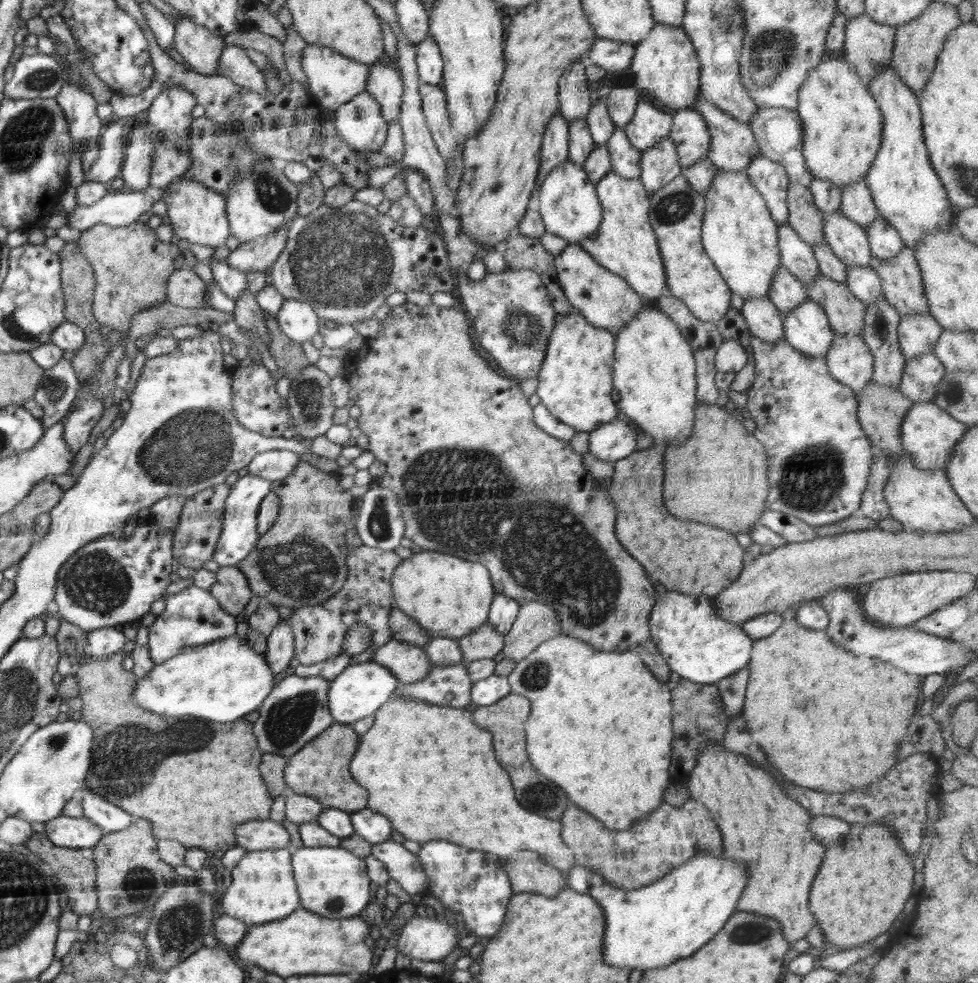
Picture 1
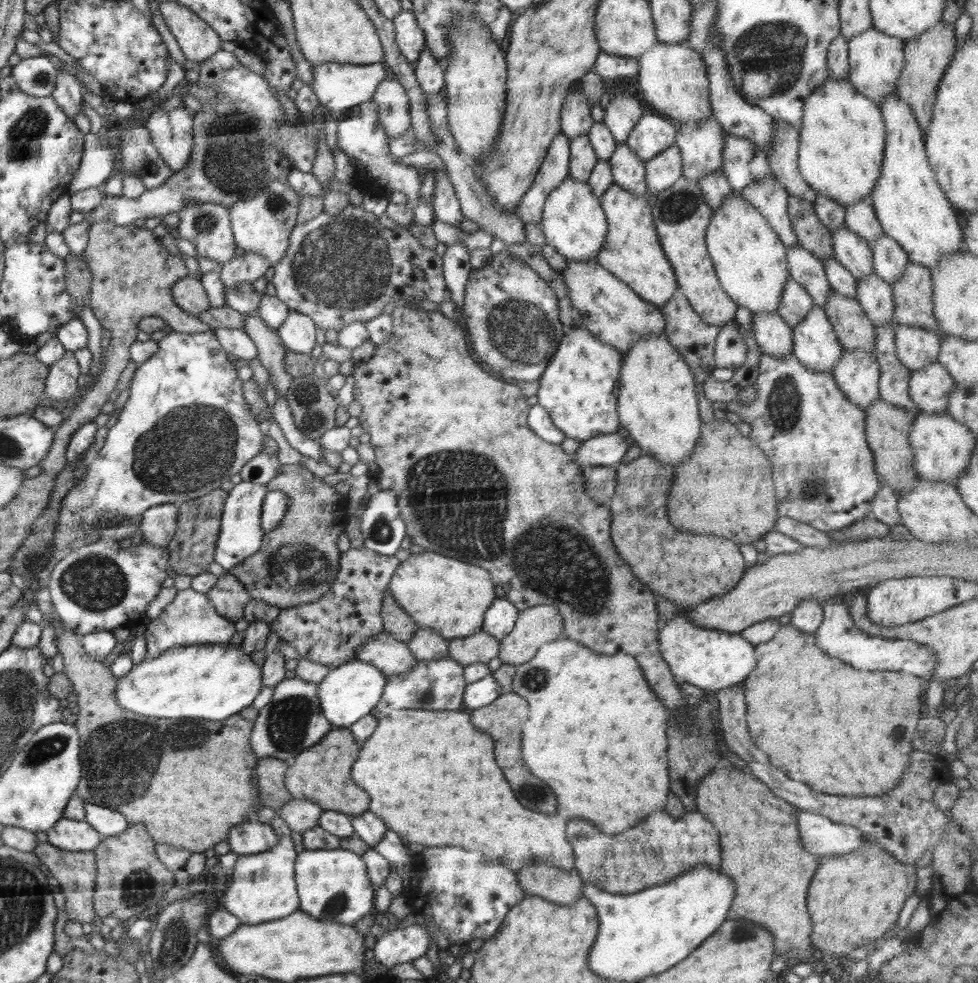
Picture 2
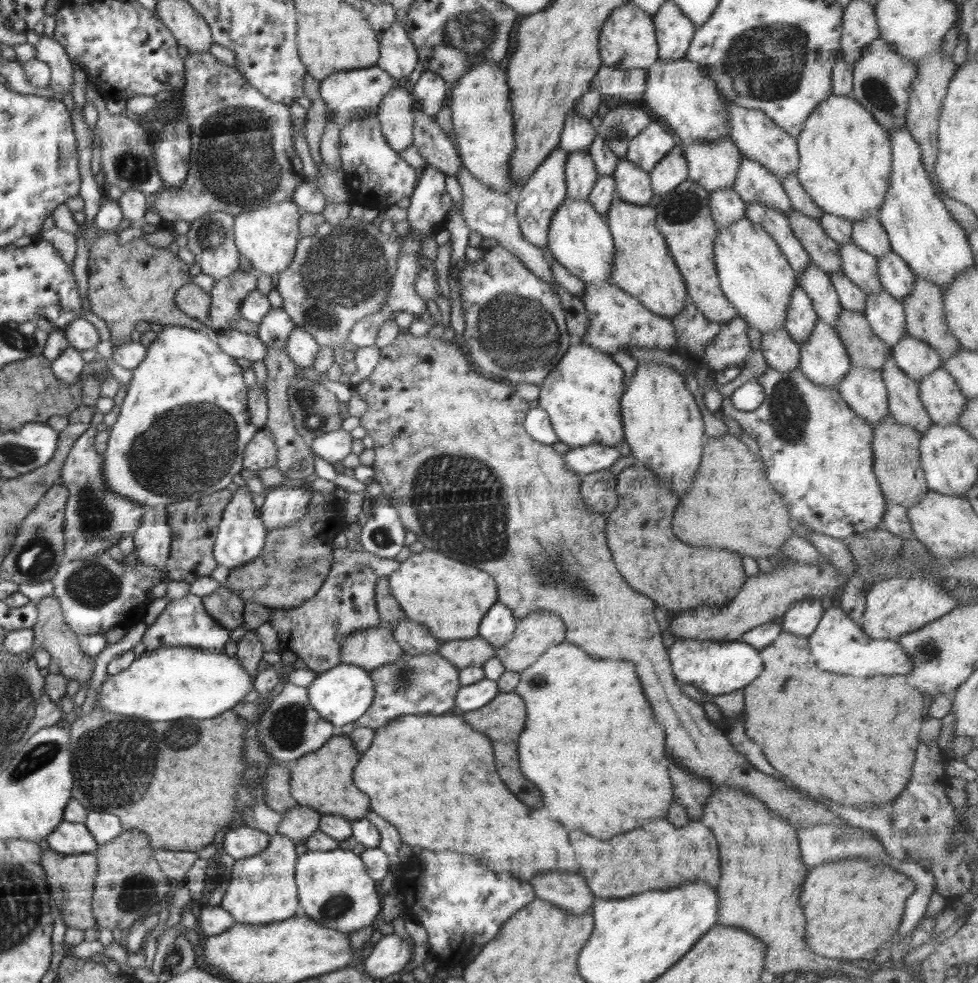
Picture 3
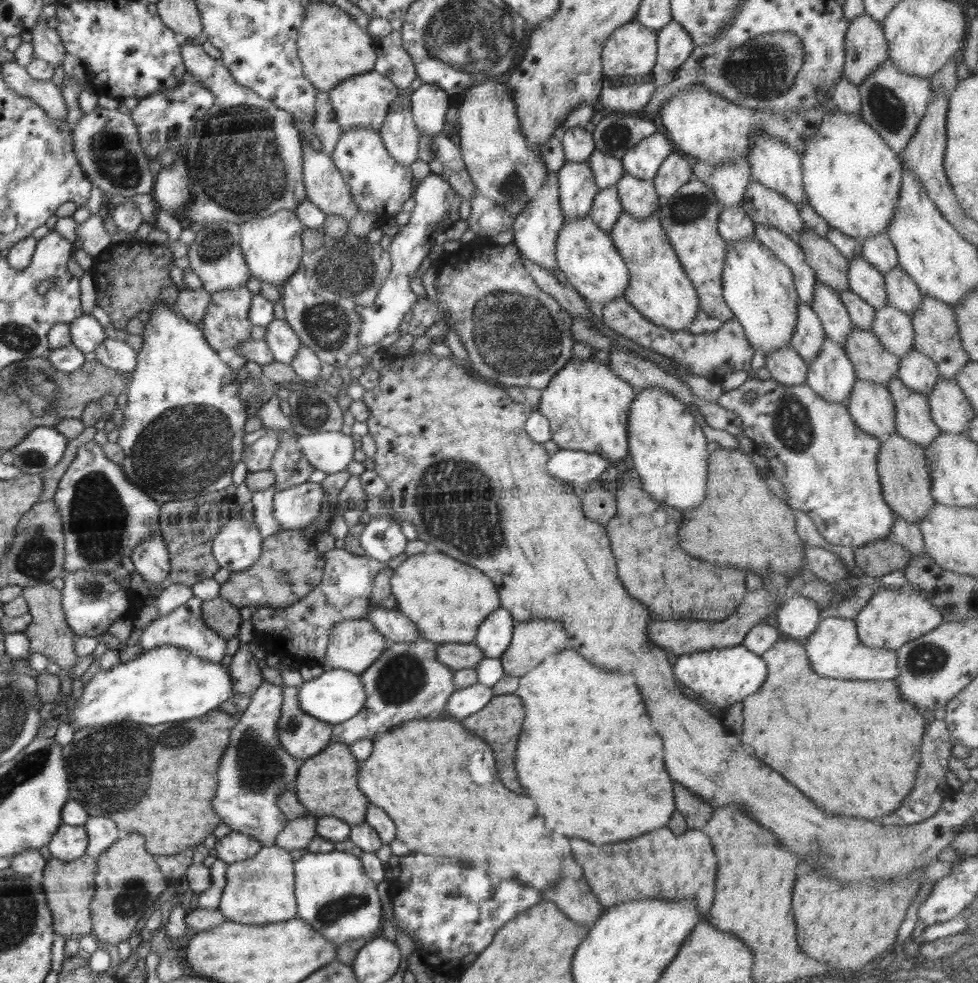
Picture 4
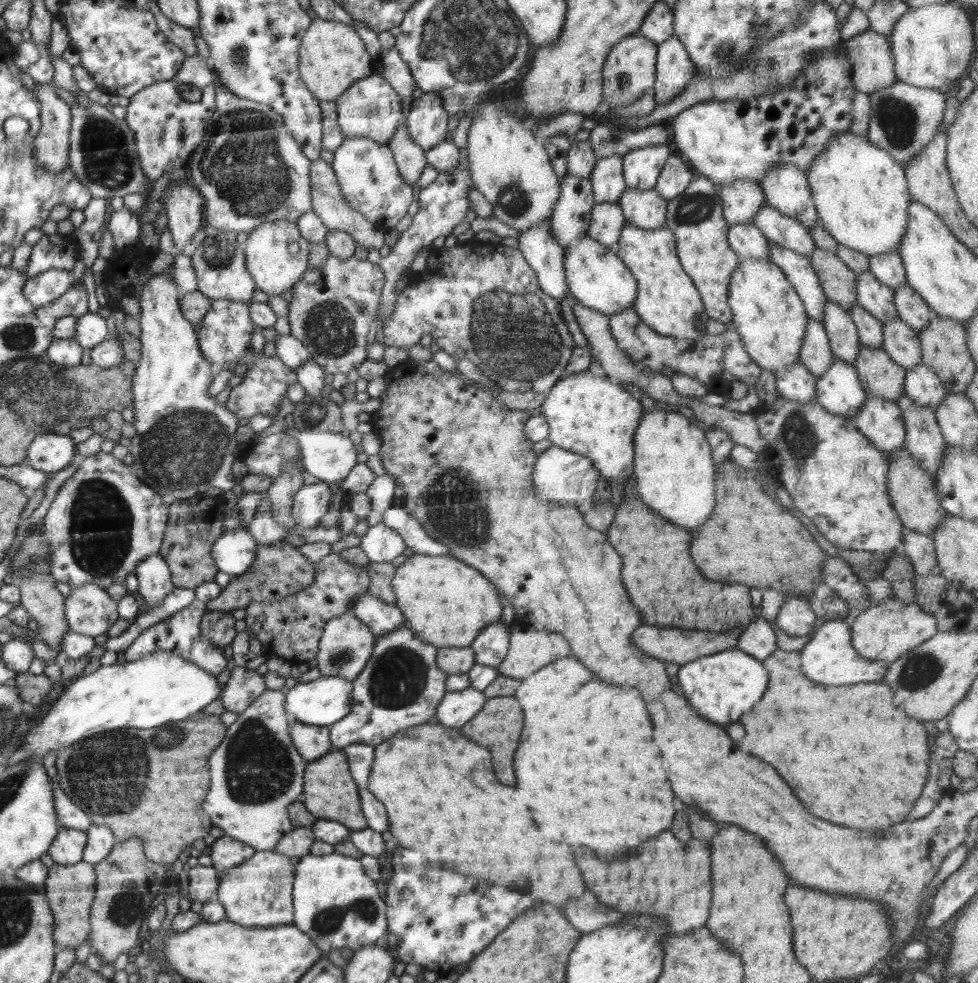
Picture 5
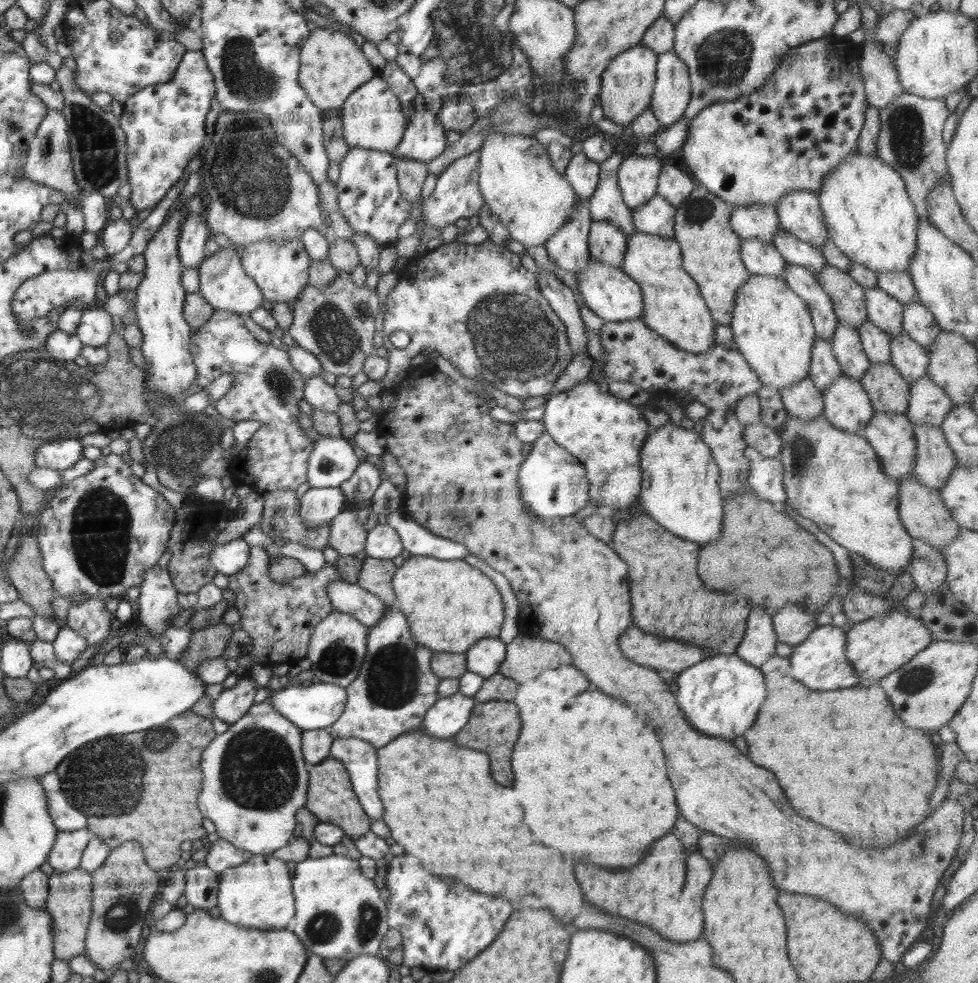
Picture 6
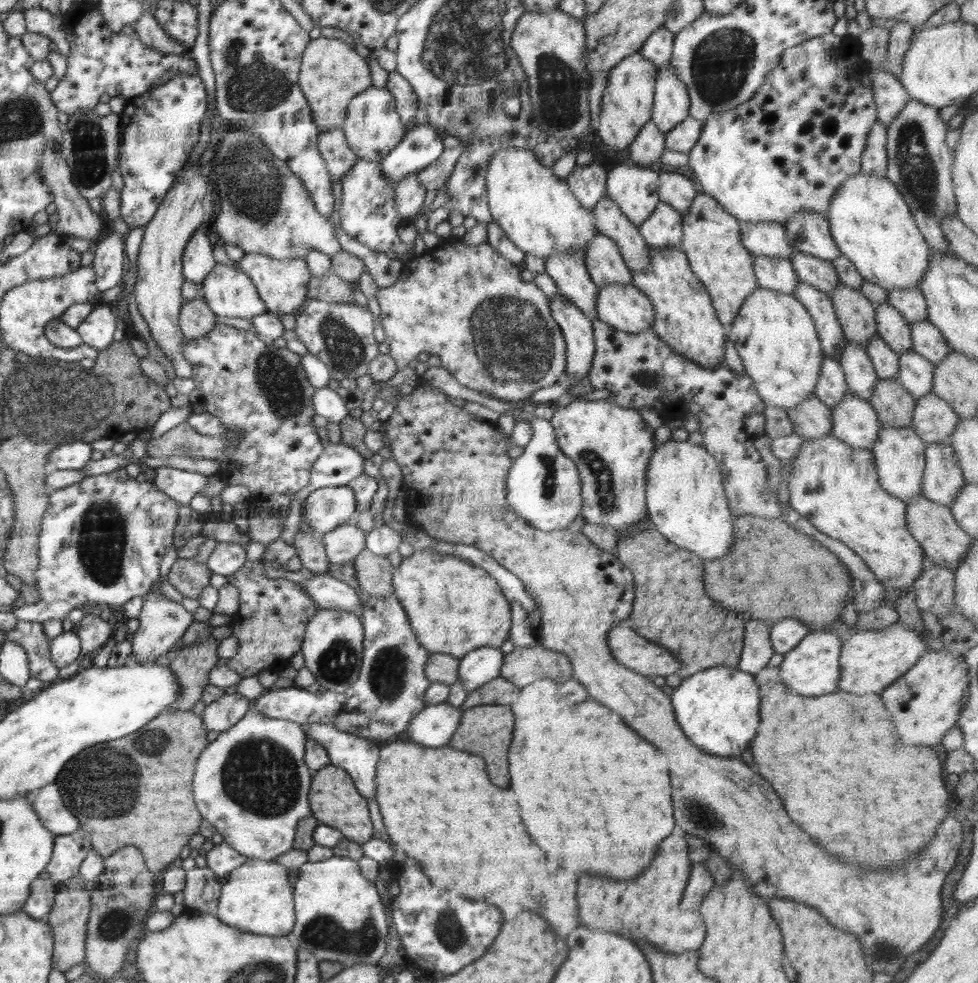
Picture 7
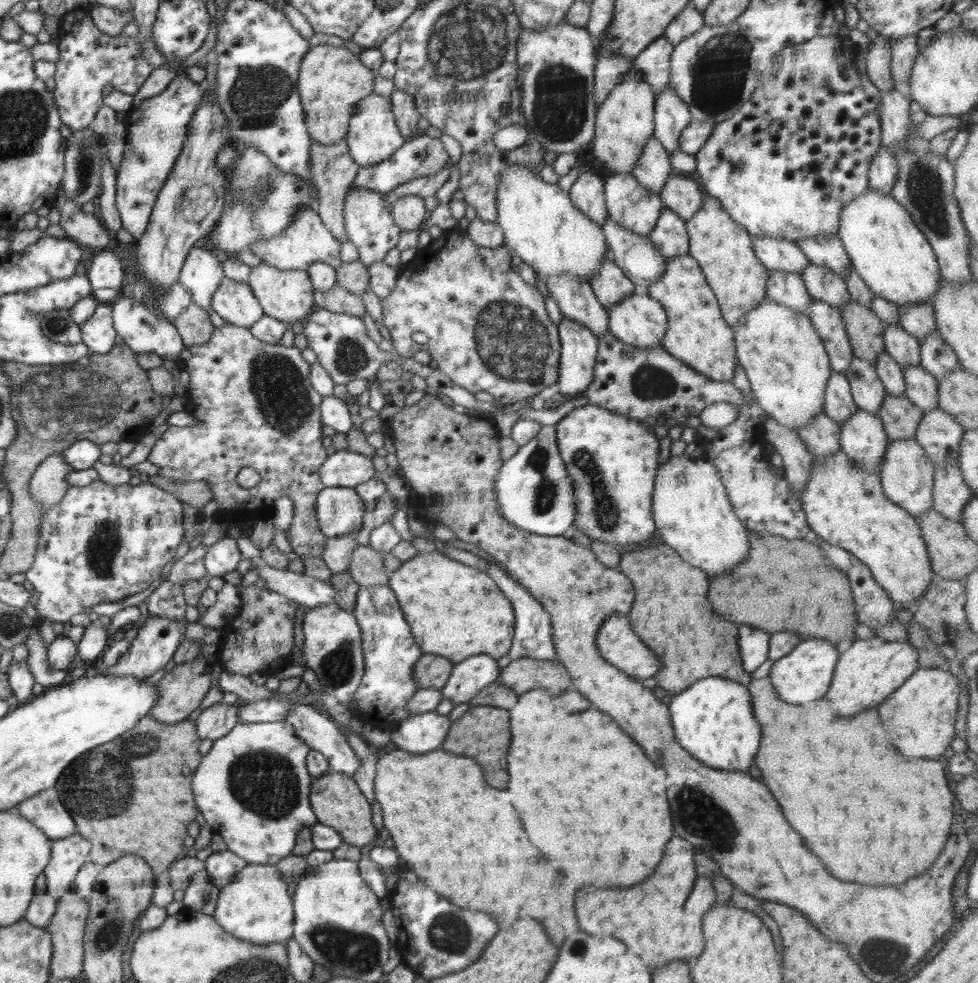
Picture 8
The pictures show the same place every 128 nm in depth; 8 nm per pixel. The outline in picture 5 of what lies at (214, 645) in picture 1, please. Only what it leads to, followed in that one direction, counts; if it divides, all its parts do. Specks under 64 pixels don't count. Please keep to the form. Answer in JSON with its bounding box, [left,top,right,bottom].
[18,650,223,758]

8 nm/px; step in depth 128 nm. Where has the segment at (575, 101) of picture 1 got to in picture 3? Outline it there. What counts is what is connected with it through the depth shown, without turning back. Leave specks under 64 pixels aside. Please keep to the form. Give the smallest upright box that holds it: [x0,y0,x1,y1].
[559,111,597,155]

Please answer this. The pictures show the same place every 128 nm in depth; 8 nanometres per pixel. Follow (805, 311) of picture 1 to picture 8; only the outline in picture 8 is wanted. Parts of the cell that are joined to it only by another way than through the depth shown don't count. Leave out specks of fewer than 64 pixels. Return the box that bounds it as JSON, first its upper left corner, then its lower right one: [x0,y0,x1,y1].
[840,408,889,474]

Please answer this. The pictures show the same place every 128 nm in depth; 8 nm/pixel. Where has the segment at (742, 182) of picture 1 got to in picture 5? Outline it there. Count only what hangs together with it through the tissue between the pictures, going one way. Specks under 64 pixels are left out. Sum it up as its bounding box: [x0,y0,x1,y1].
[728,258,809,372]

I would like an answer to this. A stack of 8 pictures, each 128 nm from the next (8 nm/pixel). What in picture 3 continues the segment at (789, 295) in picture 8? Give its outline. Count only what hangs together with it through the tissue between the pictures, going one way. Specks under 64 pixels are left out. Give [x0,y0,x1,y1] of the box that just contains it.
[708,188,747,226]

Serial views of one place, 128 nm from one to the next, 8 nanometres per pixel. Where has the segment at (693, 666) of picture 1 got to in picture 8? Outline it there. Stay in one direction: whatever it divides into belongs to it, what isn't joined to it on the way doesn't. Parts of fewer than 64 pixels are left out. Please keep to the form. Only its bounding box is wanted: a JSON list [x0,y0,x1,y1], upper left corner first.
[667,676,760,772]

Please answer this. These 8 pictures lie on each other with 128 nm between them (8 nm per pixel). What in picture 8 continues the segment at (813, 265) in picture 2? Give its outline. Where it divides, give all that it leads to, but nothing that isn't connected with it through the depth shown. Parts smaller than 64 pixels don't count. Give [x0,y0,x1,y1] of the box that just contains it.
[844,357,887,414]

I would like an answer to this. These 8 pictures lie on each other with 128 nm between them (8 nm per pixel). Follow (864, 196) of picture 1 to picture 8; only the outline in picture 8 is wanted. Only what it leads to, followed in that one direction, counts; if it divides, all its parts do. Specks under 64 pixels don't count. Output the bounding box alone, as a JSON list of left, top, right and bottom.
[898,303,936,342]

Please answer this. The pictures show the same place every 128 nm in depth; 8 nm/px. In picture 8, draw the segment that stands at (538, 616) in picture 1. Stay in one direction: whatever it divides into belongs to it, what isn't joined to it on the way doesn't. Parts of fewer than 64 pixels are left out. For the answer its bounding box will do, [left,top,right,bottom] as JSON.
[498,658,571,696]

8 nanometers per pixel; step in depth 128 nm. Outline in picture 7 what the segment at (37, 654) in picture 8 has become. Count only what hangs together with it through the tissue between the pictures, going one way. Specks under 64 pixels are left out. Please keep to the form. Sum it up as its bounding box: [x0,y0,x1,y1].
[6,621,59,685]

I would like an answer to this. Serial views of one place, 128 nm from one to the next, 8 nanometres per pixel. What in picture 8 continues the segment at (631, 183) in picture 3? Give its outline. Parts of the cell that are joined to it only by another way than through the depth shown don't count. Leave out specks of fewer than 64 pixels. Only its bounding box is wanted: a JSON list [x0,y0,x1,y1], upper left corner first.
[649,207,689,259]

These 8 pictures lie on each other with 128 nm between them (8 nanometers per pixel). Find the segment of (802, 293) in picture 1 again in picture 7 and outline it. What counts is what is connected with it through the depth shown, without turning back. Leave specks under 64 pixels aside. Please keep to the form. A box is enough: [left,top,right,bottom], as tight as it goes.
[814,354,849,410]

